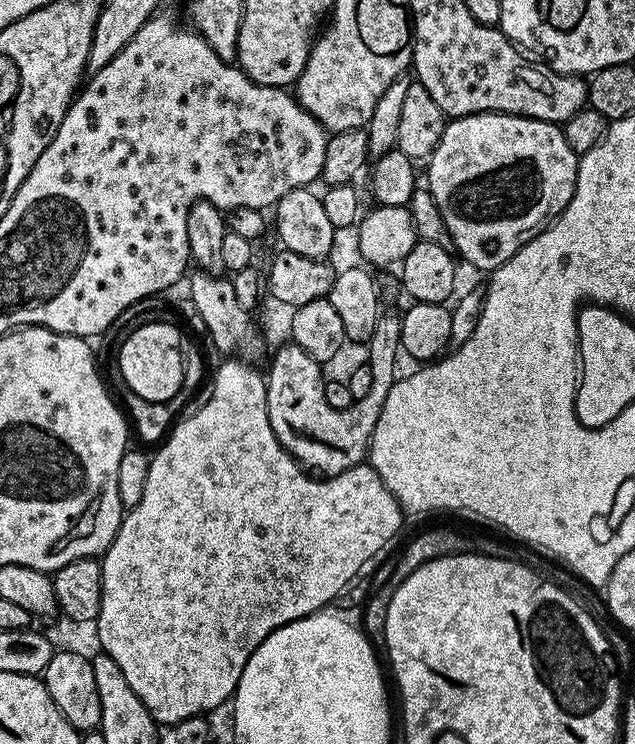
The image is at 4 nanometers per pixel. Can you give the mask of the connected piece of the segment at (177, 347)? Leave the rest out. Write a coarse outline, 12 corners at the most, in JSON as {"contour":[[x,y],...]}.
{"contour":[[175,323],[138,326],[122,342],[118,376],[166,402],[184,381]]}

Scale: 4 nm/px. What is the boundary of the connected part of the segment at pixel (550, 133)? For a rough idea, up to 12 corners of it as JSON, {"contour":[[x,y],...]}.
{"contour":[[449,119],[426,187],[491,274],[566,210],[559,124]]}

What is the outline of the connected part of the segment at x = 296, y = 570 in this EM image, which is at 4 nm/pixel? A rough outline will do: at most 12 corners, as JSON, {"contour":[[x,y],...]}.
{"contour":[[240,358],[102,557],[103,655],[160,726],[395,538]]}

